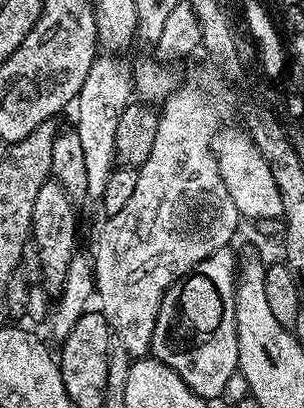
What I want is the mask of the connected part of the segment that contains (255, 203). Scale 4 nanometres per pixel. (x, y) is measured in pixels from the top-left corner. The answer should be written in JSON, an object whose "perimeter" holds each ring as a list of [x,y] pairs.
{"perimeter":[[[221,127],[212,138],[212,151],[216,153],[218,170],[222,174],[222,182],[226,182],[226,190],[230,190],[230,198],[234,198],[234,206],[241,217],[249,221],[276,220],[283,217],[282,194],[278,194],[278,186],[274,186],[274,178],[270,174],[270,166],[266,158],[254,146],[252,137],[247,131],[236,128]]]}

